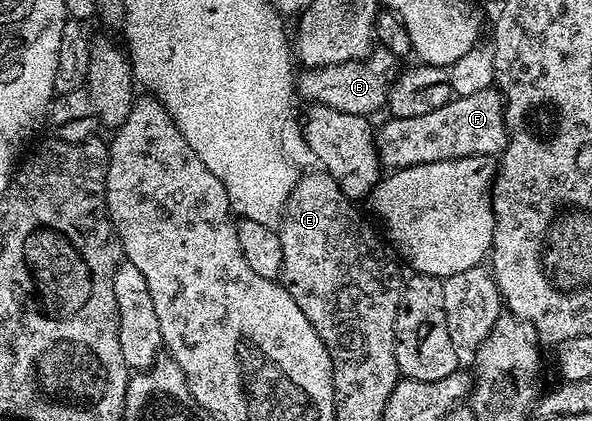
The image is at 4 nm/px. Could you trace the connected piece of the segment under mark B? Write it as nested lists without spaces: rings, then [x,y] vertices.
[[[376,46],[366,59],[354,63],[338,63],[328,67],[312,67],[304,70],[297,79],[298,98],[311,99],[312,104],[320,103],[345,113],[357,113],[368,117],[374,111],[383,111],[387,105],[387,95],[391,92],[391,80],[397,74],[397,57],[389,49]]]

